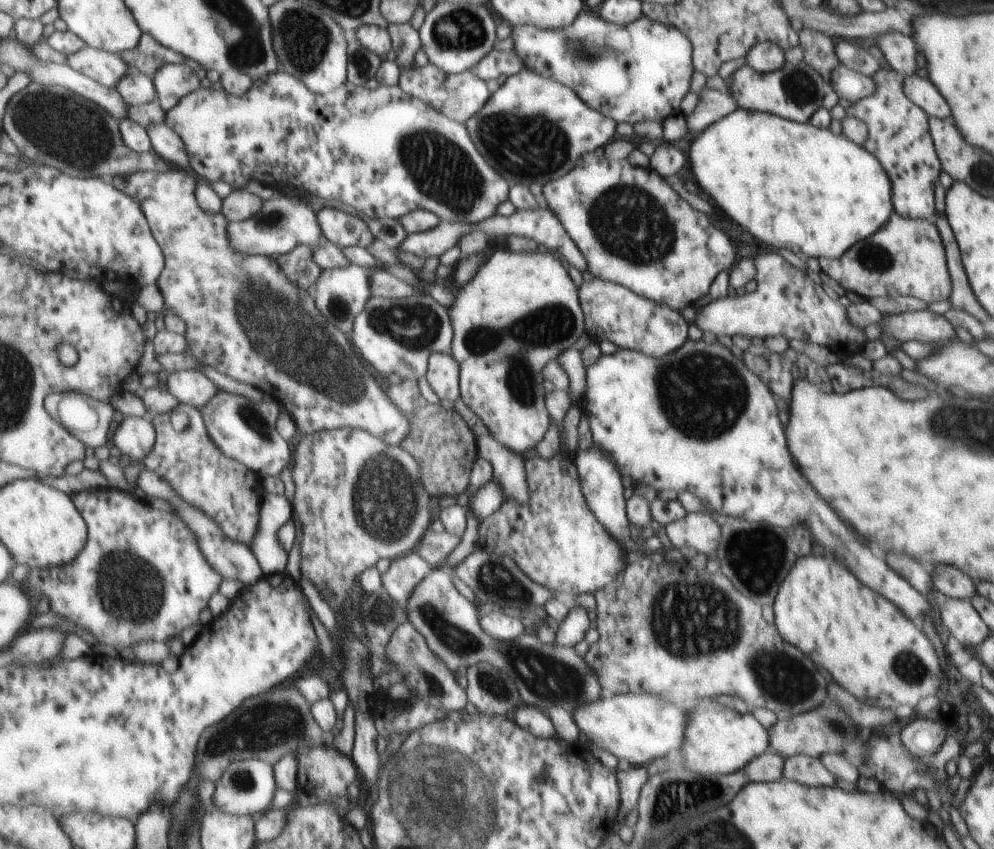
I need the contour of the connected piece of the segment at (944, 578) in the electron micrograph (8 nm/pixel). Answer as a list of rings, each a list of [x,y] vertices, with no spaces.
[[[949,566],[935,568],[931,580],[933,580],[935,590],[946,597],[969,600],[975,594],[973,582],[965,578],[959,570],[949,568]]]

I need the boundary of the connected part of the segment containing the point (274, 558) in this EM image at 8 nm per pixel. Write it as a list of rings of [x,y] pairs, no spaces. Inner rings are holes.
[[[263,492],[259,507],[259,522],[250,542],[250,549],[256,554],[257,560],[265,576],[274,576],[287,570],[289,554],[279,540],[279,531],[291,519],[294,506],[289,504],[285,496],[277,496]]]

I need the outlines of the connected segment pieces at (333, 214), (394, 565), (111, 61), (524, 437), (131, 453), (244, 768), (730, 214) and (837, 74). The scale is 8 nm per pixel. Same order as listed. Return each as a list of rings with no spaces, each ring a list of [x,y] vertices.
[[[322,208],[317,216],[322,235],[340,249],[354,246],[369,248],[377,243],[369,223],[356,214],[337,208]]]
[[[417,550],[400,556],[390,563],[389,568],[380,574],[383,589],[389,591],[410,612],[408,600],[415,587],[433,570]]]
[[[89,45],[77,54],[67,57],[69,66],[109,88],[117,88],[117,84],[125,80],[131,70],[131,66],[123,60],[122,55]]]
[[[499,249],[465,288],[454,292],[455,302],[449,308],[454,326],[451,353],[461,367],[462,400],[481,418],[489,434],[509,450],[525,456],[535,453],[534,448],[547,436],[551,426],[549,411],[545,408],[544,368],[563,350],[573,349],[571,346],[583,332],[576,286],[571,282],[570,272],[563,268],[561,258],[549,250],[517,253]]]
[[[149,415],[141,418],[126,416],[114,428],[113,435],[113,442],[123,457],[142,464],[153,452],[156,443],[154,419]]]
[[[259,759],[241,760],[239,764],[231,764],[224,774],[223,779],[219,779],[216,784],[211,806],[231,815],[247,816],[255,812],[263,813],[269,805],[273,804],[279,788],[272,764]]]
[[[735,108],[733,112],[704,128],[701,134],[693,138],[689,152],[687,152],[689,168],[691,168],[691,174],[695,178],[695,184],[699,186],[701,192],[705,192],[711,198],[711,202],[717,208],[721,208],[721,212],[733,224],[737,224],[739,228],[749,232],[755,240],[759,240],[765,246],[771,246],[777,250],[783,248],[783,250],[789,250],[791,254],[801,254],[807,259],[838,259],[847,248],[851,247],[851,244],[855,244],[857,240],[861,240],[865,236],[871,236],[887,220],[887,216],[893,210],[889,196],[890,179],[886,175],[885,169],[882,168],[881,162],[877,157],[868,153],[866,149],[862,149],[859,145],[849,141],[843,134],[835,136],[828,128],[815,128],[811,123],[791,124],[791,122],[785,122],[776,116]]]
[[[841,64],[834,68],[832,74],[829,73],[828,86],[832,86],[838,98],[845,98],[851,103],[869,96],[874,89],[871,77],[848,69]]]

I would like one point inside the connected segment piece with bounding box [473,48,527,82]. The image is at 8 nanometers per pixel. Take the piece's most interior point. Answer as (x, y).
(495, 64)

